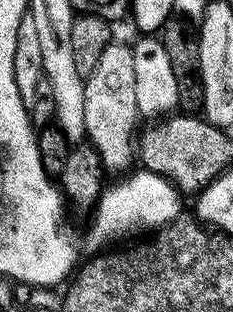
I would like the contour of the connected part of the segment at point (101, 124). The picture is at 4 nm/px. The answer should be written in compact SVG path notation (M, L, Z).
M127 41L109 42L94 72L86 75L84 107L86 108L84 132L87 141L91 142L94 148L98 148L98 156L102 158L105 171L124 169L127 171L133 165L131 162L134 162L134 131L137 129L136 118L138 119L140 114L134 85L134 56Z

